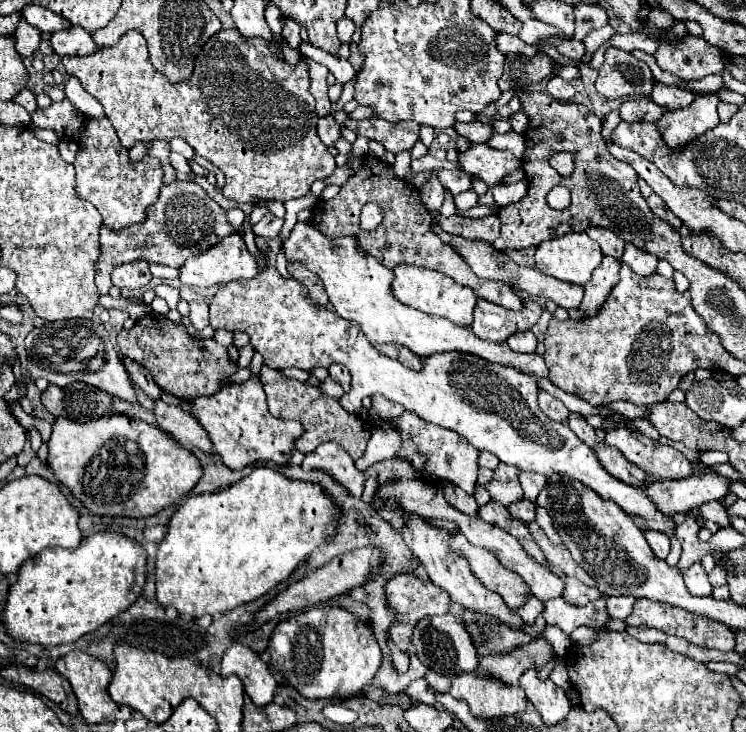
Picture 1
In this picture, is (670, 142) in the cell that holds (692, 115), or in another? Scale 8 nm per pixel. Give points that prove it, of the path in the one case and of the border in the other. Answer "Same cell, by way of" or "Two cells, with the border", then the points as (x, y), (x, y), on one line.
Same cell, by way of (678, 129)

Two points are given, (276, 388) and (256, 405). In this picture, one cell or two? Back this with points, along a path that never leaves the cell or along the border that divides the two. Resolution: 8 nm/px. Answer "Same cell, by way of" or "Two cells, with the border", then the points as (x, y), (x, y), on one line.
Two cells, with the border (258, 376), (261, 384), (263, 384), (269, 412), (275, 418), (286, 421), (296, 420), (304, 426), (303, 435), (295, 442), (295, 450)

